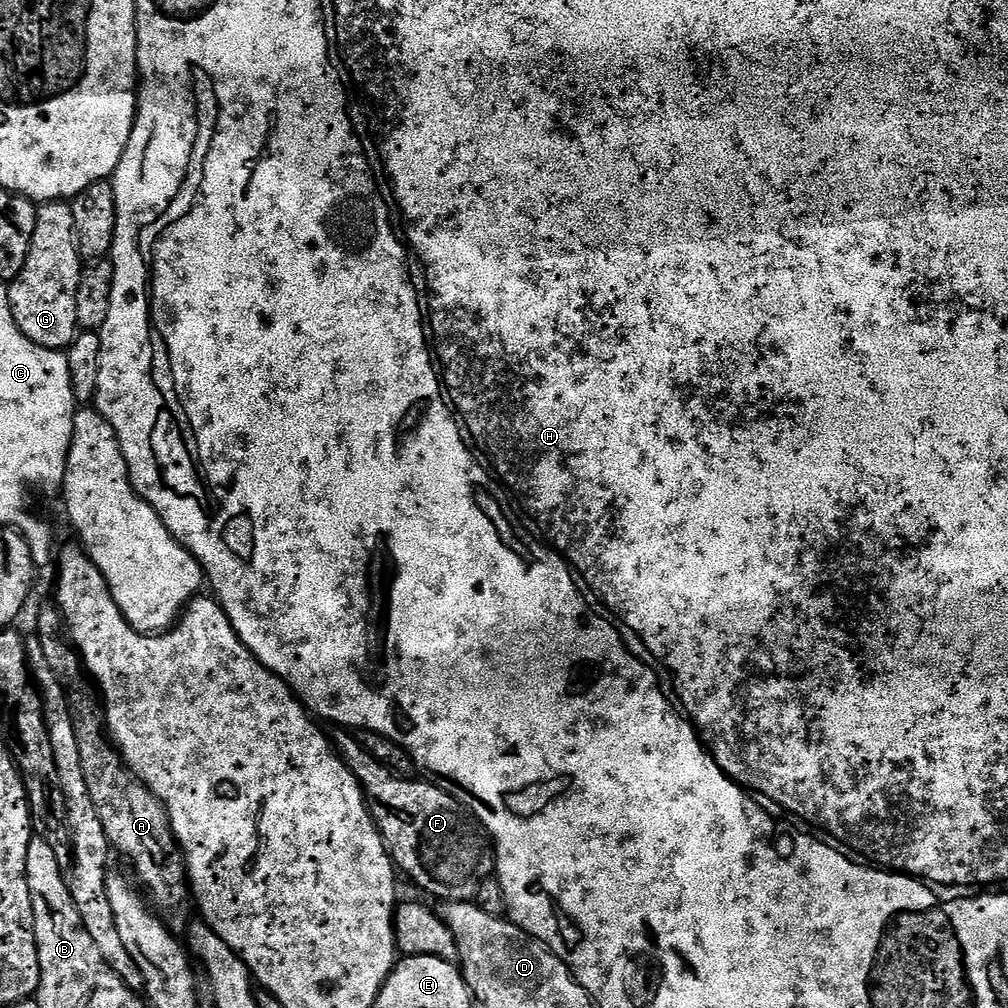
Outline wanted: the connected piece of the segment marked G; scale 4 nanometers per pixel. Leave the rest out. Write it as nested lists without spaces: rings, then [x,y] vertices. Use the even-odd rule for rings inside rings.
[[[44,202],[36,209],[36,225],[30,238],[30,250],[26,254],[26,266],[8,284],[10,310],[14,314],[14,322],[30,342],[43,348],[67,349],[78,335],[76,322],[76,299],[82,275],[82,257],[76,246],[74,234],[74,214],[68,202]]]

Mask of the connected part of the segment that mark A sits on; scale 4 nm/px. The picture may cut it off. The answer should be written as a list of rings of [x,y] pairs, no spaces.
[[[49,602],[37,614],[35,635],[42,644],[46,662],[50,662],[50,670],[54,670],[67,693],[74,735],[82,753],[82,774],[86,774],[90,798],[94,798],[94,806],[98,806],[98,818],[102,818],[102,826],[106,826],[106,838],[119,855],[121,852],[132,863],[137,878],[144,883],[143,891],[156,899],[157,909],[178,907],[184,899],[189,899],[190,888],[186,883],[184,853],[172,833],[168,812],[164,803],[129,772],[127,764],[120,759],[119,752],[106,735],[106,713],[101,697],[86,675],[79,652],[66,635],[64,616],[55,603]]]

